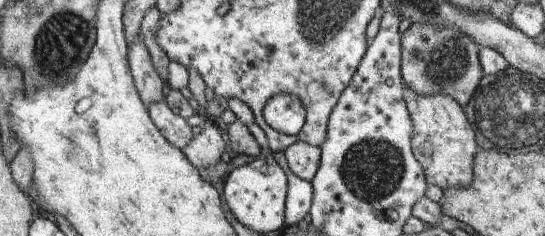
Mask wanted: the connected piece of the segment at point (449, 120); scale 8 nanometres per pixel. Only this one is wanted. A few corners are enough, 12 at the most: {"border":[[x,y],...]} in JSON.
{"border":[[404,90],[428,183],[470,186],[480,149],[466,110]]}

